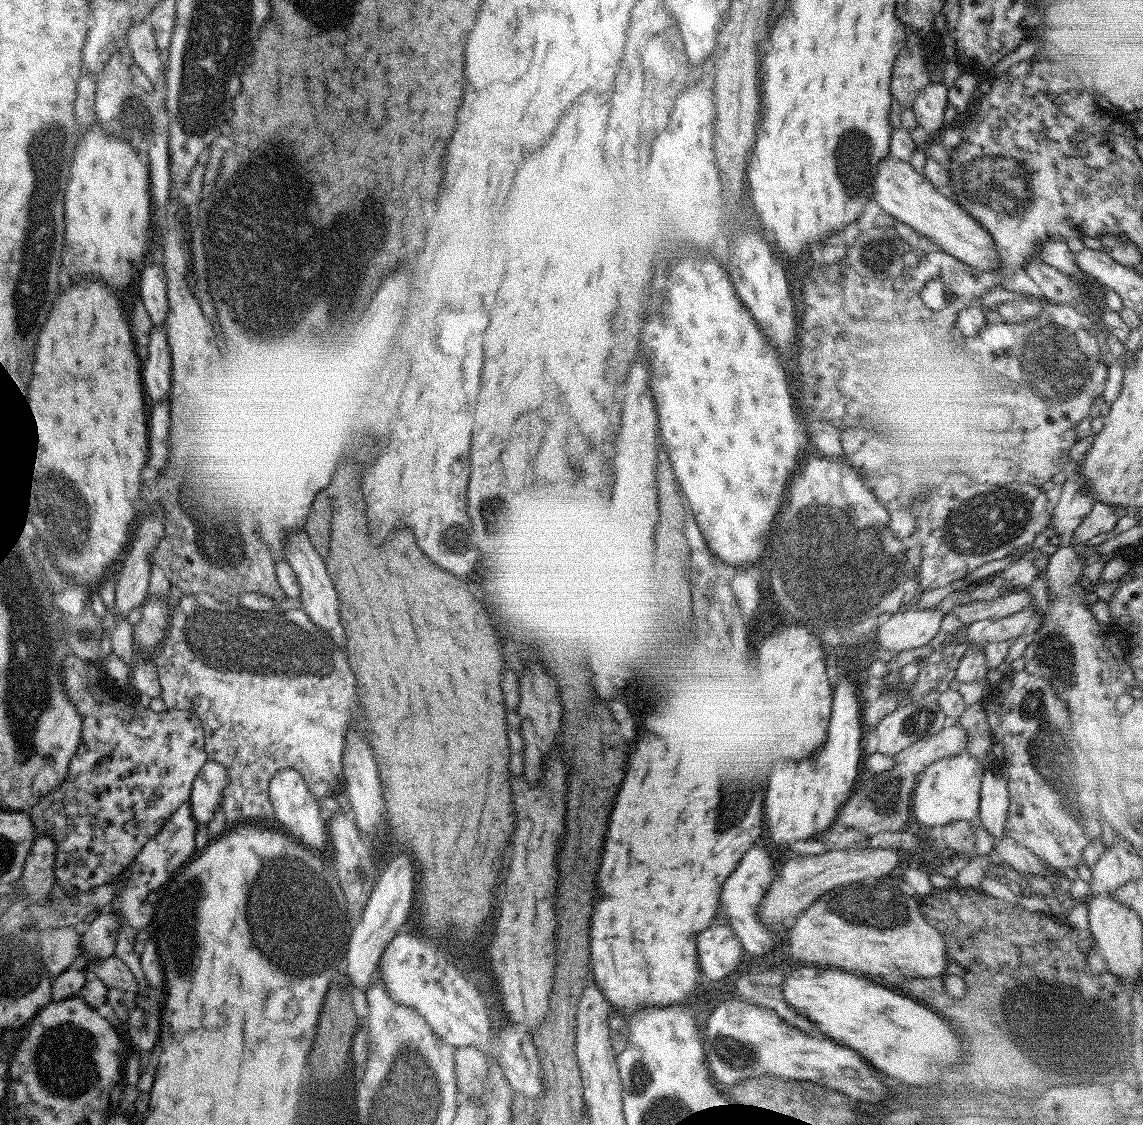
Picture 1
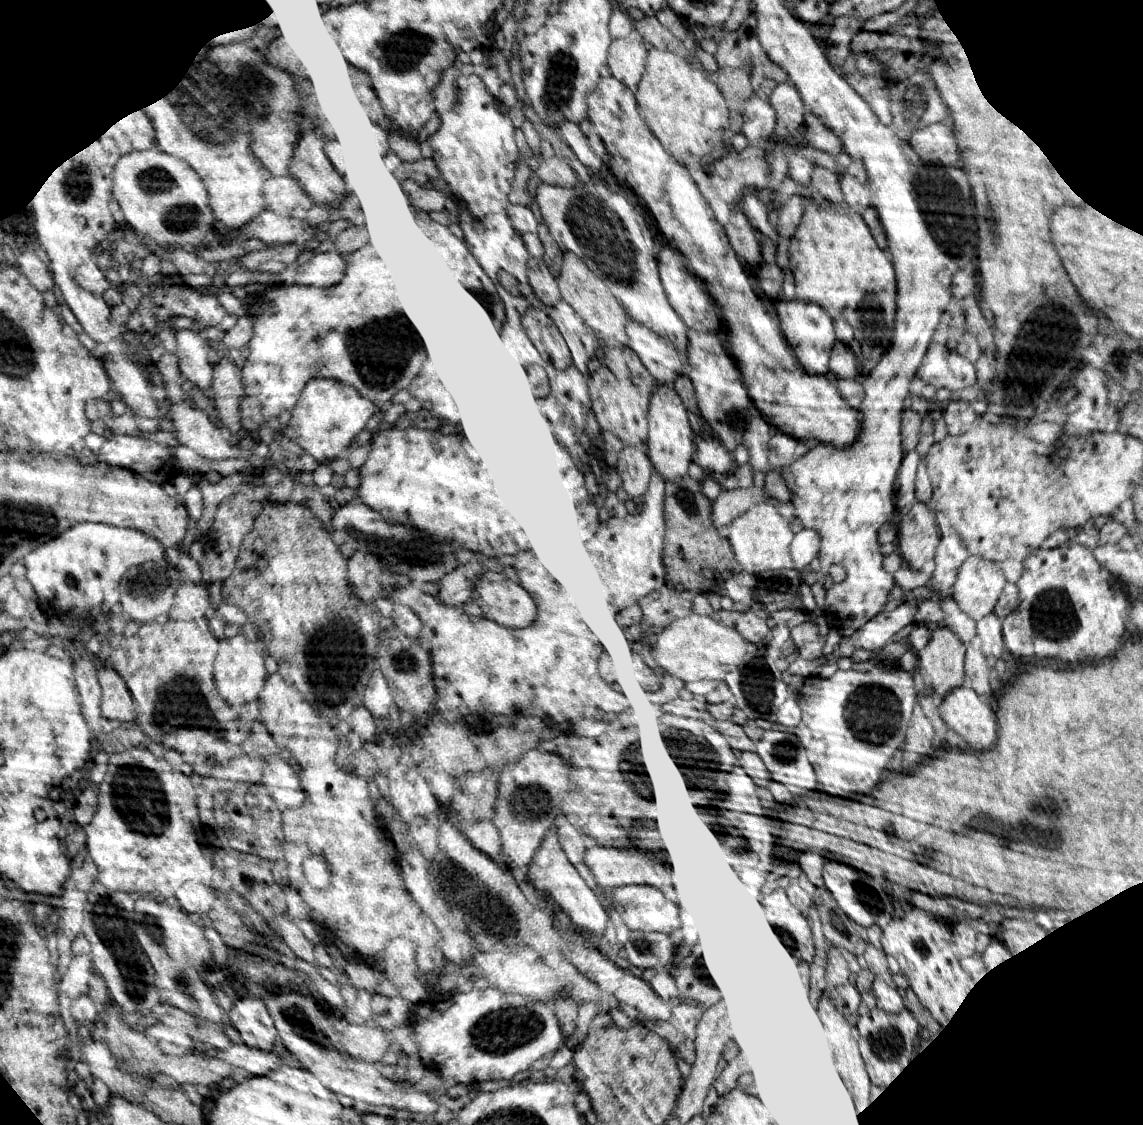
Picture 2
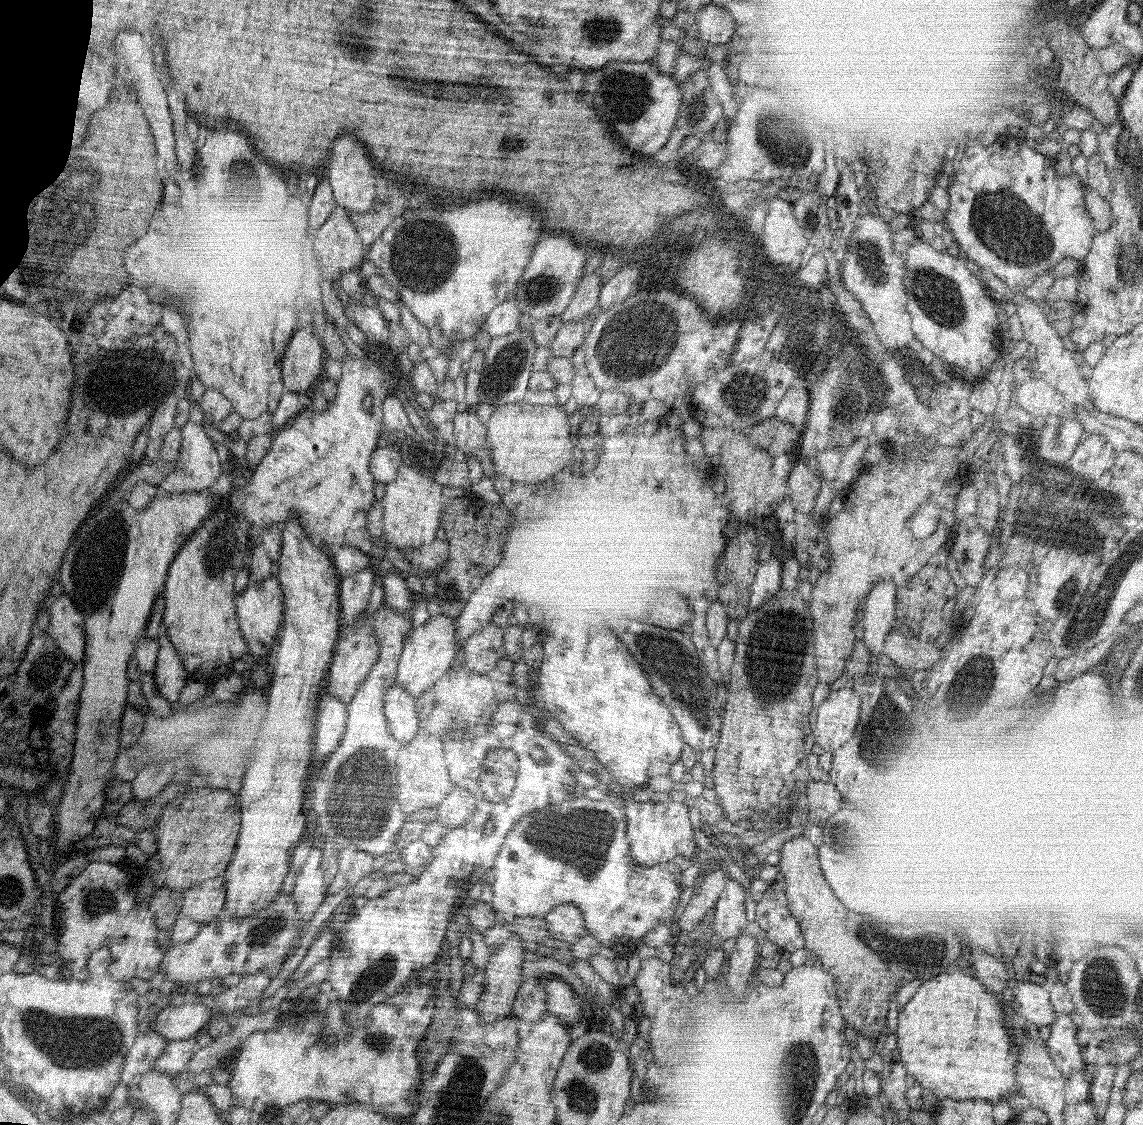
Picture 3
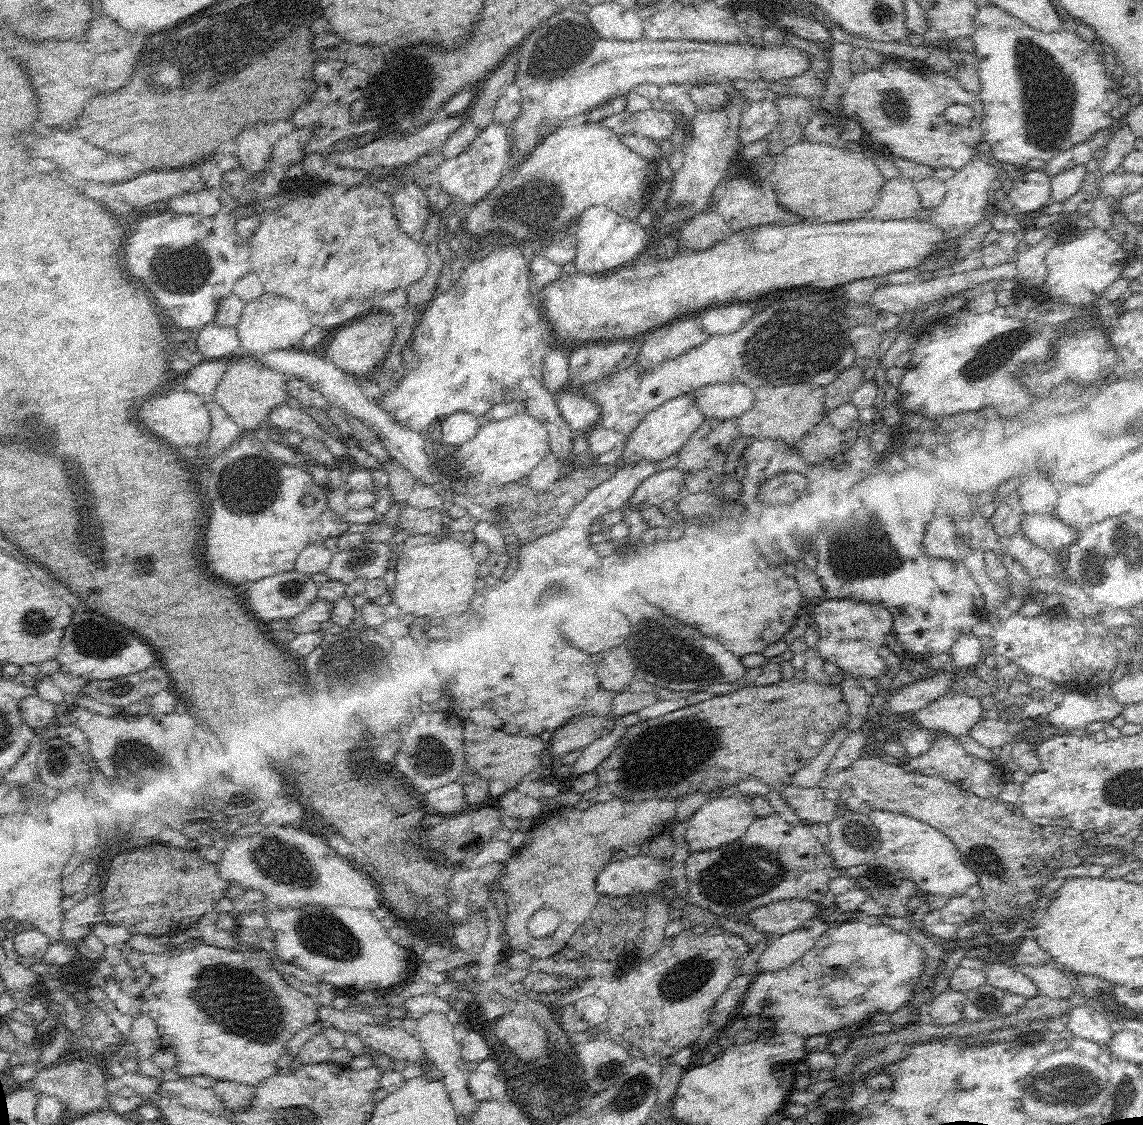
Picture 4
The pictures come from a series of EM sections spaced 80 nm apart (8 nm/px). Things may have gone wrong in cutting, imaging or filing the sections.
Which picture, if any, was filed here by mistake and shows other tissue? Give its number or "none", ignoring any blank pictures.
1

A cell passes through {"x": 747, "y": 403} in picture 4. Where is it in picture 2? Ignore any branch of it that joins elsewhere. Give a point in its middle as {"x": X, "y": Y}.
{"x": 660, "y": 360}

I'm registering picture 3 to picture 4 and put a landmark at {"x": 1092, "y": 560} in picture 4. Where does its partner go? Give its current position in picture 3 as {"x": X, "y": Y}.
{"x": 590, "y": 1056}

